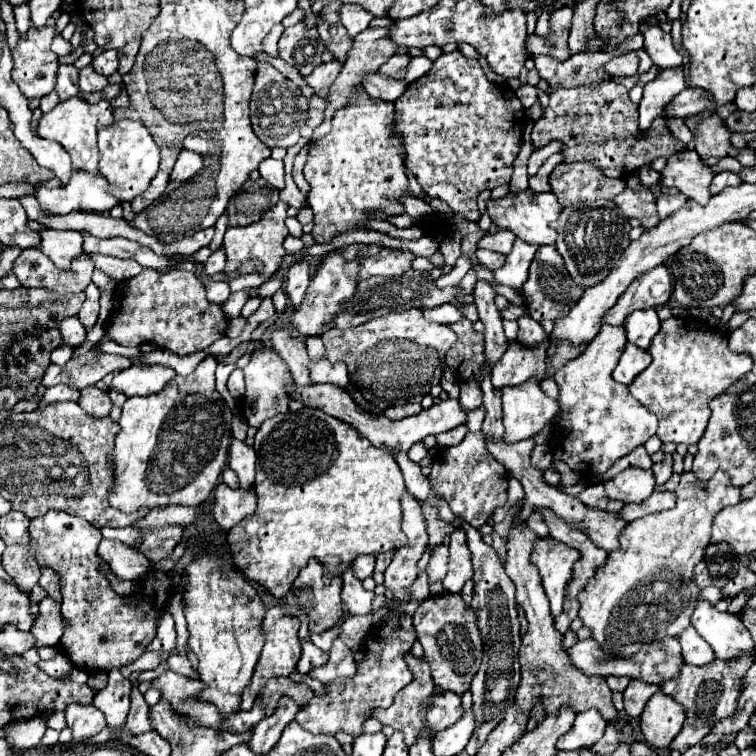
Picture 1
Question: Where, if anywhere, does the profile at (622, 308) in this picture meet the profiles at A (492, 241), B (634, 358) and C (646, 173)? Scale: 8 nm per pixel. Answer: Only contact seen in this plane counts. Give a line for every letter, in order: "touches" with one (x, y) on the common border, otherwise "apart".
A: apart
B: apart
C: apart

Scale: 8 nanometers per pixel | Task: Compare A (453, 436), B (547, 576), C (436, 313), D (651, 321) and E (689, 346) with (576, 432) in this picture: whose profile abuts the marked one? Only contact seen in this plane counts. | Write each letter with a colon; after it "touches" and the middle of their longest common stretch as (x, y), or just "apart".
A: apart
B: apart
C: apart
D: touches (625, 333)
E: touches (645, 405)

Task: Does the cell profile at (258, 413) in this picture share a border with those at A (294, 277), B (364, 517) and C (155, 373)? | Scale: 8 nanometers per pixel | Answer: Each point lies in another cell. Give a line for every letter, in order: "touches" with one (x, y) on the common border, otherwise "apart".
A: apart
B: touches (272, 417)
C: apart

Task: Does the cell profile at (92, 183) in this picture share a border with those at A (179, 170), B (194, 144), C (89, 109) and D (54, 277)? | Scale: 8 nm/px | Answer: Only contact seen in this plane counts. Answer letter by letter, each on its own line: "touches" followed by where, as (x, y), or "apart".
A: apart
B: apart
C: touches (86, 170)
D: apart

